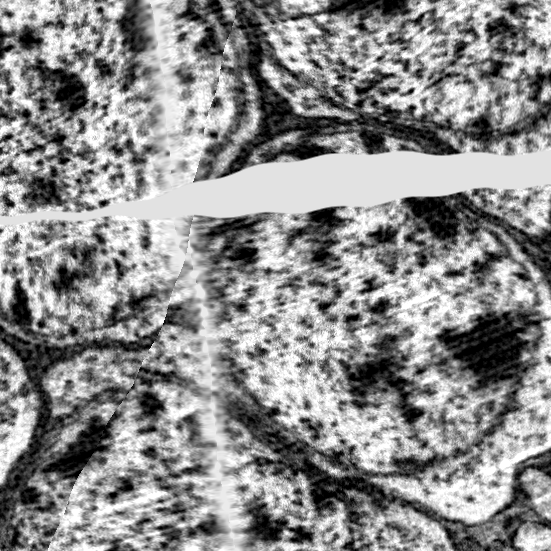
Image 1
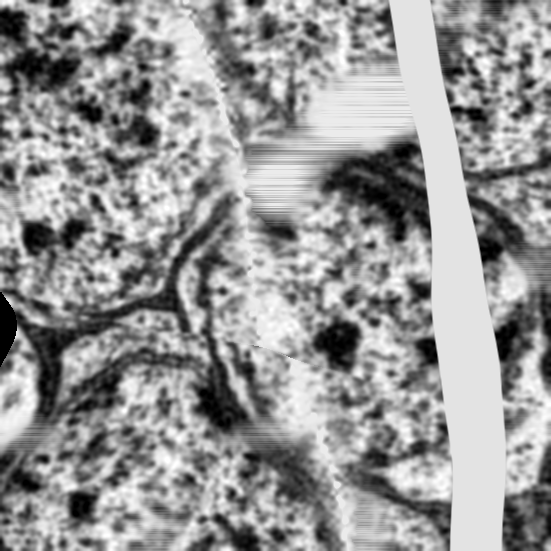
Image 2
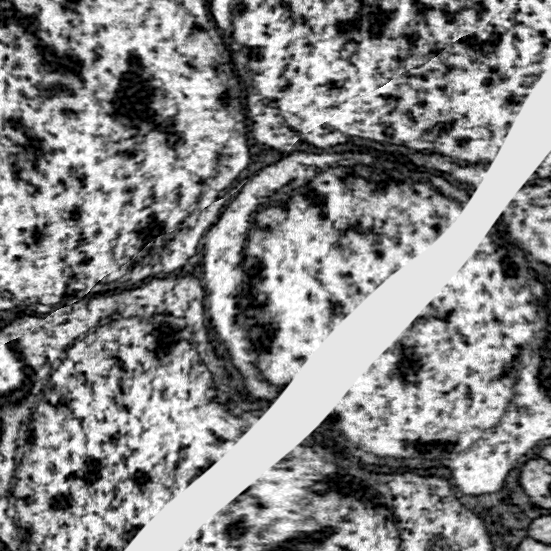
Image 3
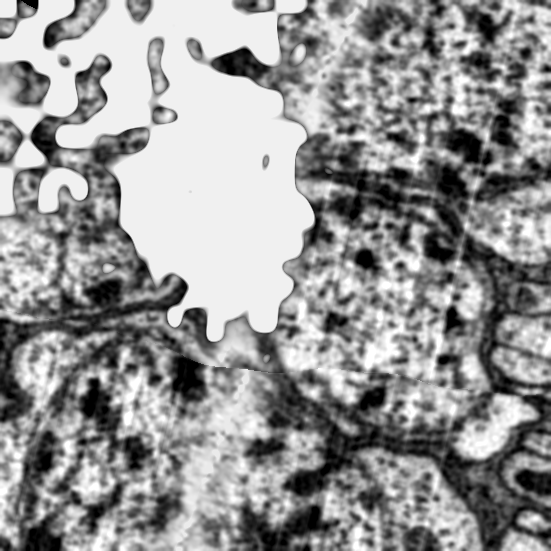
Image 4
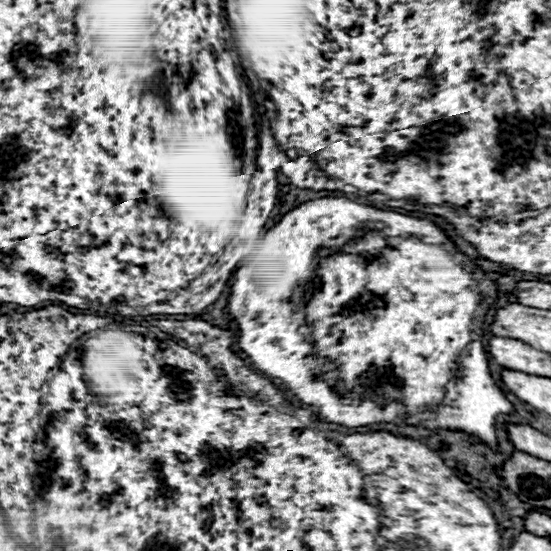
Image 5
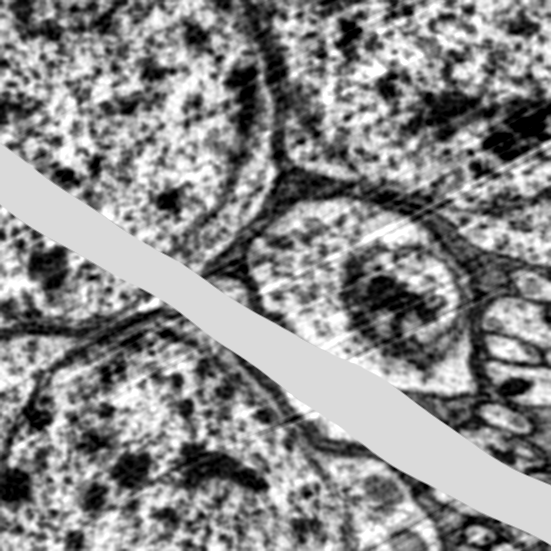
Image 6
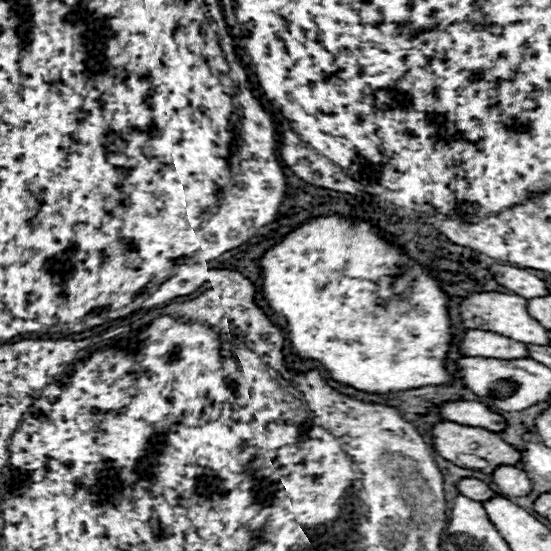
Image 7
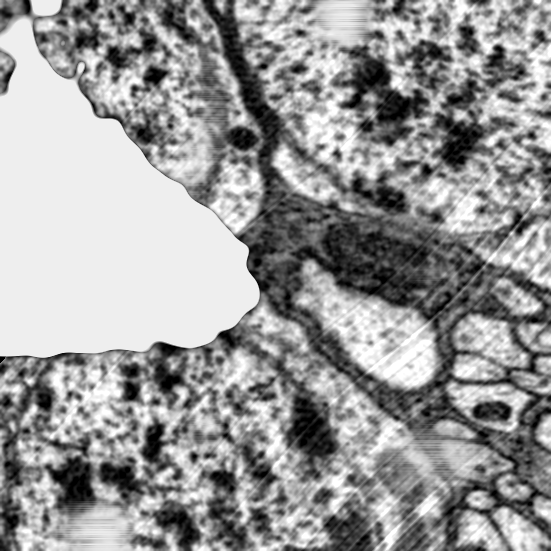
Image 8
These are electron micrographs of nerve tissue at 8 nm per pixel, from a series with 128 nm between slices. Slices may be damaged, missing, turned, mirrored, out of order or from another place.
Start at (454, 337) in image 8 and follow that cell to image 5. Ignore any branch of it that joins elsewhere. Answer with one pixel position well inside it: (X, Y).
(542, 330)

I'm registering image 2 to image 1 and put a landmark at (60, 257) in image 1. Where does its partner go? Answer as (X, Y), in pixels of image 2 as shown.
(48, 246)

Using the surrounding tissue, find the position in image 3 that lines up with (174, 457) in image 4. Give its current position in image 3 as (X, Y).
(147, 431)

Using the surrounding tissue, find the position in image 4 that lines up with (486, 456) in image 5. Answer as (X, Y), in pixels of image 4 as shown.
(478, 450)

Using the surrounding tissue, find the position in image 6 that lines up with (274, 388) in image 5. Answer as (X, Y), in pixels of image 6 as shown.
(259, 395)

